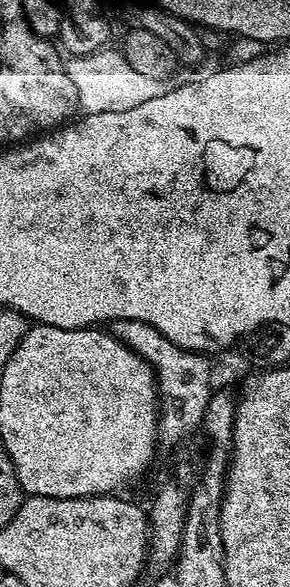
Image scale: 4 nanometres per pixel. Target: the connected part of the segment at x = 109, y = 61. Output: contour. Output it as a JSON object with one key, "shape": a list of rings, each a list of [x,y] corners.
{"shape":[[[112,49],[95,50],[92,54],[73,57],[72,62],[67,63],[68,73],[74,80],[74,88],[78,88],[81,111],[89,114],[126,112],[130,108],[138,108],[138,104],[146,104],[146,100],[154,100],[154,96],[162,96],[169,90],[169,83],[165,79],[139,73],[127,63],[119,49]]]}

